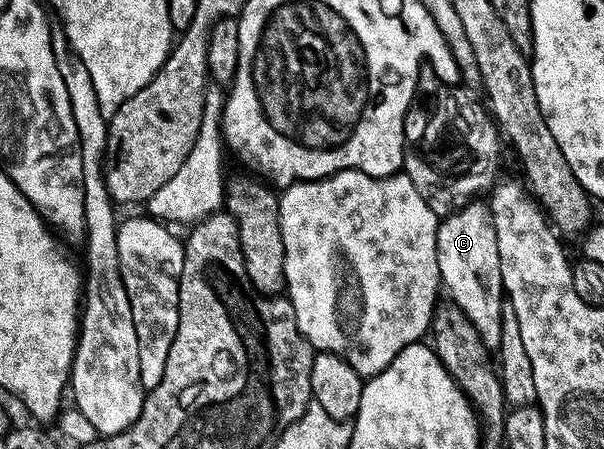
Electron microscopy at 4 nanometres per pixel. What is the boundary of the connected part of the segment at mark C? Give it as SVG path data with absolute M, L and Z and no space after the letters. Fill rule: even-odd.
M470 202L458 208L448 216L442 217L437 230L437 266L442 287L449 295L450 303L456 304L473 322L481 342L488 350L498 349L503 333L503 305L505 293L501 282L501 258L497 255L497 230L493 226L490 207L486 203Z

